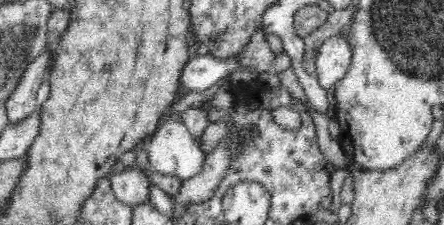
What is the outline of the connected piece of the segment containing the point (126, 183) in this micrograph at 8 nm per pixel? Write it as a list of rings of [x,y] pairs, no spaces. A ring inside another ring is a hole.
[[[119,167],[109,180],[117,201],[135,208],[149,200],[150,180],[143,170]]]

